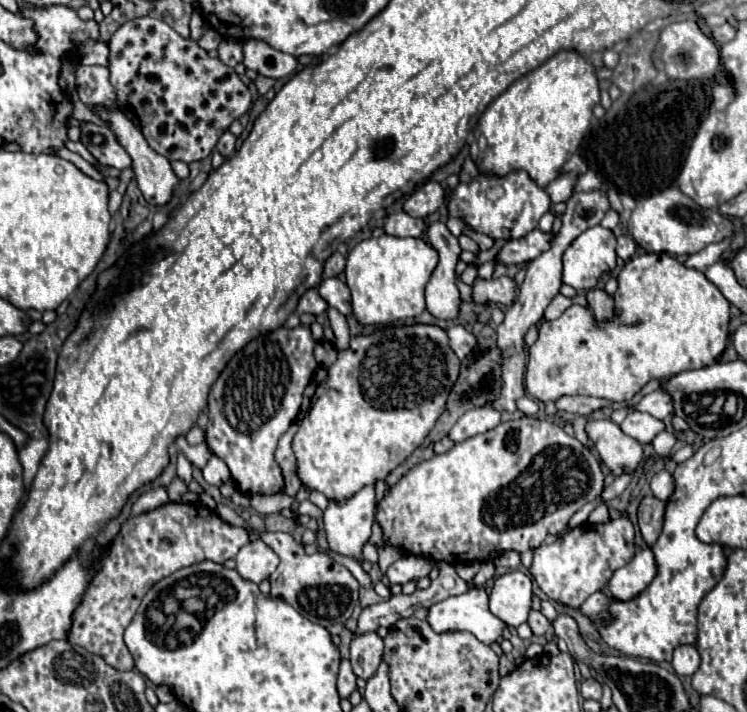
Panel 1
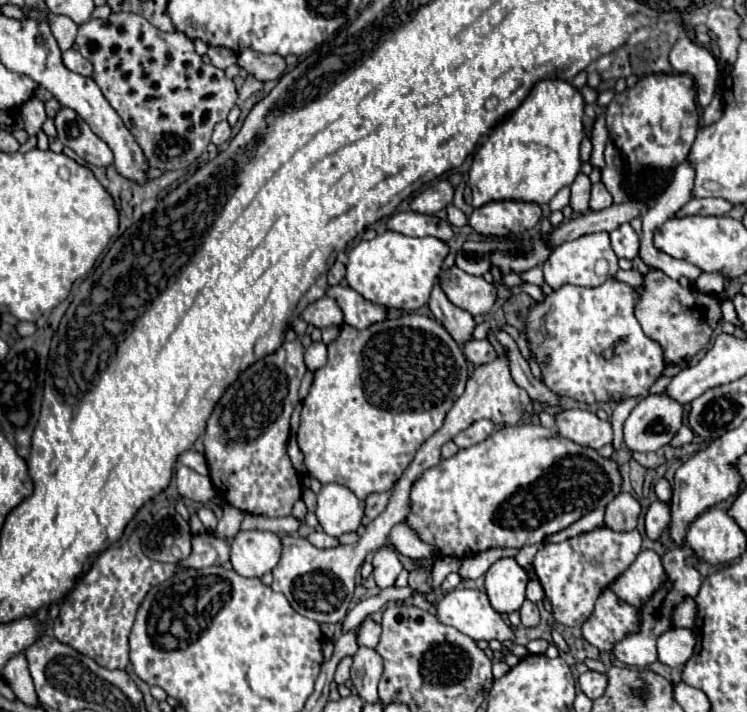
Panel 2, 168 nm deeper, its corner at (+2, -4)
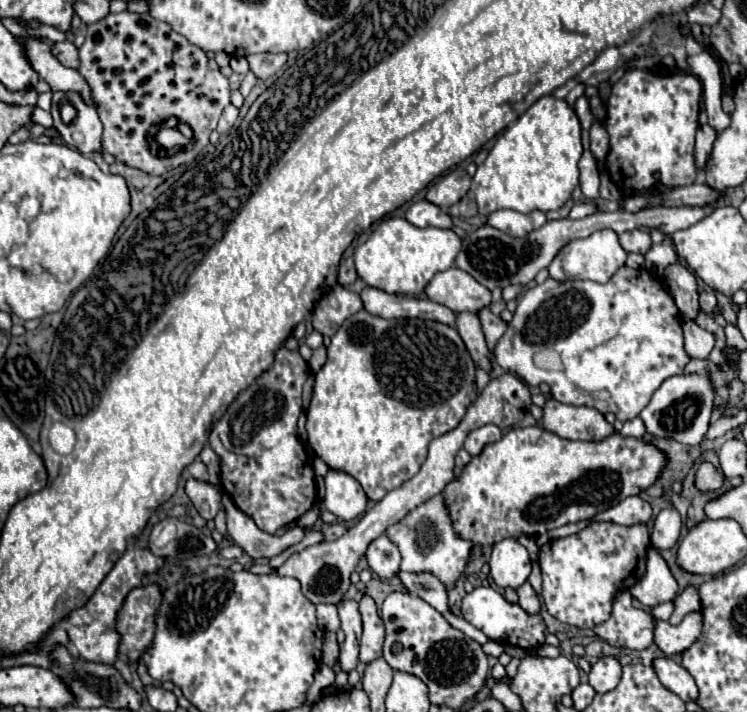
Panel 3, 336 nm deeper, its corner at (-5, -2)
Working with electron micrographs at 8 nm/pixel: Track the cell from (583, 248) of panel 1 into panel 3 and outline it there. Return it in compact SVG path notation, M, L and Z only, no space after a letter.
M600 229L592 235L588 235L586 239L576 239L576 241L570 241L568 245L564 245L560 249L560 253L552 259L548 271L550 271L550 277L556 281L590 279L596 283L606 283L616 273L616 269L620 269L626 263L626 257L628 257L628 253L618 243L618 235L612 229Z

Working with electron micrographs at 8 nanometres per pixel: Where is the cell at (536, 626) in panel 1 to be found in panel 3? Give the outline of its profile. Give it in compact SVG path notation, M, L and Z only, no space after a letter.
M526 581L524 585L520 585L520 589L516 589L516 593L518 593L518 605L520 605L524 611L528 611L530 615L540 613L538 595L536 595L536 591L532 589L532 585L530 585L528 581Z

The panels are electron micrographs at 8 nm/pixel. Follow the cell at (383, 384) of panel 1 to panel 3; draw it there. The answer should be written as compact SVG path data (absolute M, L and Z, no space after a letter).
M358 311L356 315L348 317L342 327L336 331L336 335L332 337L332 343L328 347L328 361L324 363L324 367L316 373L316 383L314 383L314 393L312 393L312 401L308 407L308 421L306 421L306 431L308 431L308 443L310 447L316 451L316 455L330 467L330 469L338 469L344 471L348 475L352 475L364 489L364 493L368 495L370 501L380 501L388 491L400 487L404 481L408 481L410 477L414 477L424 459L426 459L426 449L428 443L434 437L440 437L448 431L452 431L464 417L466 409L474 403L476 399L476 379L474 379L474 363L464 347L464 341L460 339L458 331L454 327L436 323L436 321L424 321L424 319L382 319L376 315L370 315L368 311Z

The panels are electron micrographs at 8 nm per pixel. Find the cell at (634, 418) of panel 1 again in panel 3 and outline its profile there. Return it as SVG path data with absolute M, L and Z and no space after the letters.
M682 373L662 381L662 385L652 395L648 407L640 413L646 431L656 437L670 437L686 445L700 445L706 437L708 423L714 411L716 391L708 373Z

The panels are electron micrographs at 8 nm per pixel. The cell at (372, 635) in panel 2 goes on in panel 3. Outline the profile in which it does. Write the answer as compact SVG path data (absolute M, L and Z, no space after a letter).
M364 595L360 599L360 615L364 623L364 633L360 639L360 655L358 655L358 661L364 665L372 663L376 657L382 657L382 645L386 639L384 623L376 611L378 609L374 599L370 595Z

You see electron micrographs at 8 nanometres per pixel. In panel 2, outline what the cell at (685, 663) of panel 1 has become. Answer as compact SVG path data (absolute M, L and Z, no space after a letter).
M673 627L657 641L657 651L661 657L661 663L667 667L683 667L691 657L695 649L695 637L689 629Z

